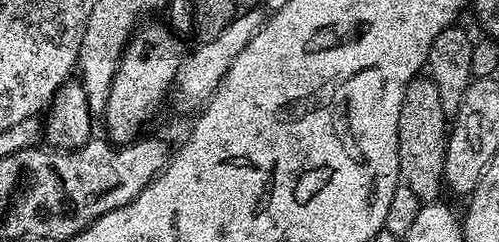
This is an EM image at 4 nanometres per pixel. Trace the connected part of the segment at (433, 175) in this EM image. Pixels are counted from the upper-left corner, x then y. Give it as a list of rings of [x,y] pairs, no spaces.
[[[428,76],[411,80],[404,92],[404,104],[400,108],[398,125],[398,176],[421,202],[437,203],[438,193],[444,190],[444,160],[448,137],[448,117],[440,105],[436,85]]]

